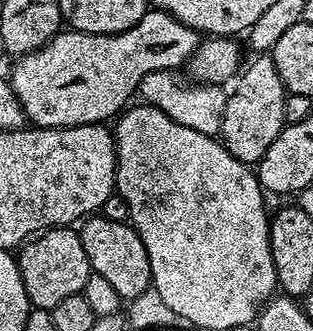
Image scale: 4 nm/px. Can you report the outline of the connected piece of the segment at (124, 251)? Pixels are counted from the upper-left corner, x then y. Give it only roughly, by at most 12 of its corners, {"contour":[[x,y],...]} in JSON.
{"contour":[[92,214],[78,234],[92,272],[124,301],[152,287],[130,223]]}

